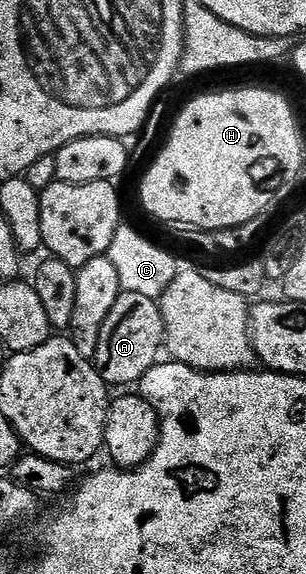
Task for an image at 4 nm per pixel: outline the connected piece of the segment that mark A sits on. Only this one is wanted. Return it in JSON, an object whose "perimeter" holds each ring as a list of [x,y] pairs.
{"perimeter":[[[120,290],[117,301],[113,301],[113,309],[109,309],[105,323],[101,325],[101,335],[97,337],[95,371],[112,388],[123,387],[126,383],[138,384],[140,377],[154,363],[160,362],[164,343],[163,314],[158,302],[144,294]]]}

